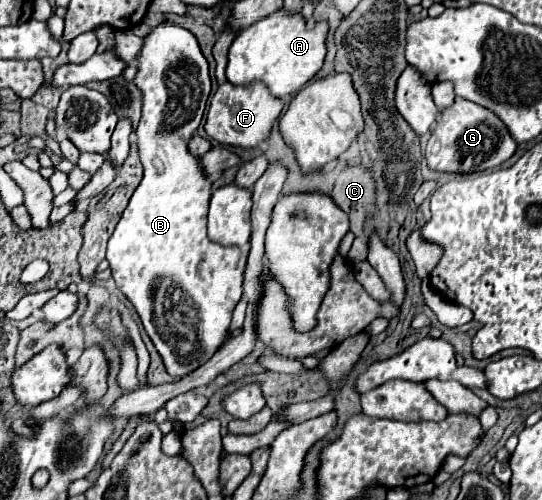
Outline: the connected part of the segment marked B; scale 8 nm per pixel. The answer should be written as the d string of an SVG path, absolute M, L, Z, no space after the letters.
M161 22L159 26L155 26L145 38L143 38L143 46L135 58L135 64L137 64L137 74L135 78L131 80L143 94L143 116L141 116L141 122L135 130L137 134L137 144L139 144L139 154L141 154L141 162L143 162L143 182L139 184L139 188L135 190L135 194L131 196L129 200L129 206L125 208L113 236L109 238L109 244L107 244L107 260L109 260L109 266L113 270L113 280L117 282L117 288L127 296L127 300L133 304L133 308L137 310L143 326L145 326L145 332L149 334L149 338L153 340L157 352L161 354L163 358L163 364L167 368L167 372L171 376L177 376L177 378L183 378L187 372L199 368L203 362L207 362L217 350L219 346L225 342L227 338L227 330L229 330L229 324L231 324L231 314L233 314L233 308L237 306L243 290L241 290L241 284L243 284L243 270L245 270L245 262L247 262L247 256L241 254L239 248L235 246L221 246L217 242L211 242L209 236L207 236L207 228L205 228L205 222L207 222L207 208L209 208L209 198L211 198L211 182L205 180L205 174L199 166L199 158L191 156L189 150L187 150L187 142L191 140L191 136L195 134L197 126L201 124L201 118L203 118L203 110L205 110L205 104L207 104L207 98L209 98L209 92L211 92L211 78L209 78L209 70L207 70L207 60L199 48L199 42L197 38L181 28L179 24L173 24L173 22Z

